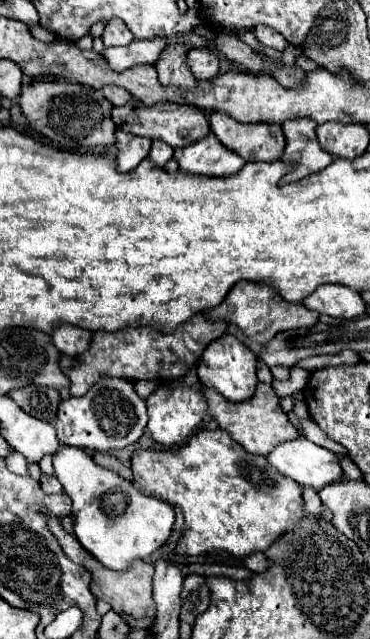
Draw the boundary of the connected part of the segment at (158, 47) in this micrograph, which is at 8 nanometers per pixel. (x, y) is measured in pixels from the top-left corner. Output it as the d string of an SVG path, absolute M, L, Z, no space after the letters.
M155 37L147 41L133 39L131 45L125 47L109 47L103 51L103 57L109 61L111 69L115 71L125 71L135 65L145 65L145 63L155 63L165 49L167 39Z

